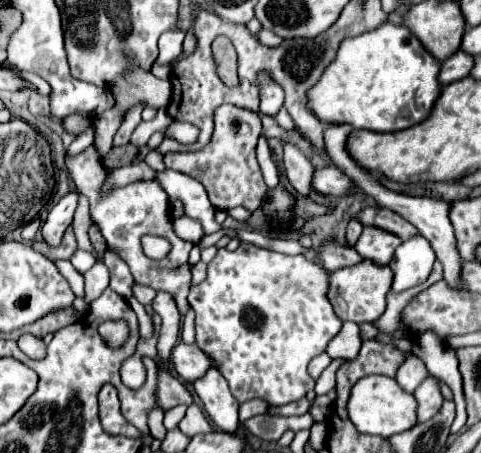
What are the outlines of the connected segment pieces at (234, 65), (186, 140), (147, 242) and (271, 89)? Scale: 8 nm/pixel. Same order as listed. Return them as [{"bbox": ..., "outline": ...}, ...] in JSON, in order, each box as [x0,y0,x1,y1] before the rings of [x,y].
[{"bbox":[212,38,238,86],"outline":[[[222,38],[212,44],[212,50],[222,82],[226,86],[238,84],[238,54],[234,52],[234,46],[226,38]]]},{"bbox":[166,120,198,144],"outline":[[[174,120],[168,128],[166,128],[166,136],[180,140],[180,144],[192,144],[198,140],[198,128],[194,128],[188,122],[178,122]]]},{"bbox":[142,236,170,260],"outline":[[[144,236],[142,238],[142,248],[144,248],[144,254],[152,260],[162,260],[168,256],[170,252],[170,242],[162,236]]]},{"bbox":[260,76,284,116],"outline":[[[260,76],[260,112],[266,116],[276,116],[284,104],[284,92],[278,84]]]}]

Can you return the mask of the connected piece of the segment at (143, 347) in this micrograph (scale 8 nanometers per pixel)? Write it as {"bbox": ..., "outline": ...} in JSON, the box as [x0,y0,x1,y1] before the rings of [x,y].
{"bbox":[138,334,169,372],"outline":[[[155,334],[151,339],[148,339],[148,342],[140,340],[140,344],[138,344],[138,354],[140,354],[140,356],[150,356],[152,360],[155,360],[158,365],[169,372],[169,364],[162,364],[158,357],[158,352],[156,352],[157,339],[158,335]]]}

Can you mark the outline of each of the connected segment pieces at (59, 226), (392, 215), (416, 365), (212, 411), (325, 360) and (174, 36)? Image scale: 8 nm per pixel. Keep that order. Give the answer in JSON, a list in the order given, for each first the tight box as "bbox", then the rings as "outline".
[{"bbox":[42,192,78,246],"outline":[[[70,192],[50,210],[46,224],[42,226],[42,238],[46,244],[58,246],[62,242],[66,228],[72,224],[76,202],[78,202],[78,192]]]},{"bbox":[358,208,420,240],"outline":[[[366,208],[358,214],[358,218],[362,220],[364,226],[378,226],[382,230],[388,230],[396,236],[400,236],[402,240],[406,240],[406,236],[418,236],[420,232],[402,216],[396,216],[396,212],[388,210],[388,208]]]},{"bbox":[396,352,428,392],"outline":[[[408,352],[404,364],[400,366],[400,370],[396,374],[396,380],[398,380],[398,384],[402,384],[402,388],[406,392],[414,392],[416,386],[422,382],[422,378],[426,378],[426,374],[428,374],[428,370],[426,370],[424,362],[418,356],[414,356],[412,352]]]},{"bbox":[194,368,238,434],"outline":[[[210,368],[204,378],[194,382],[194,390],[204,402],[204,410],[212,424],[226,434],[234,434],[238,428],[238,402],[234,400],[226,378],[218,374],[216,368]]]},{"bbox":[308,352,332,378],"outline":[[[324,352],[324,354],[320,354],[320,356],[316,356],[310,364],[308,364],[308,372],[310,372],[310,376],[312,378],[318,378],[320,374],[322,374],[322,370],[328,366],[332,362],[332,358]]]},{"bbox":[158,30,184,64],"outline":[[[170,30],[160,36],[160,54],[158,54],[158,64],[170,64],[180,52],[182,52],[182,40],[184,32],[180,30]]]}]

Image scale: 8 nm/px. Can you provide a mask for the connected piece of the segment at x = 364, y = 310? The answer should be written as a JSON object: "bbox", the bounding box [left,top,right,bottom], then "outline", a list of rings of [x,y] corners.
{"bbox":[328,260,392,324],"outline":[[[362,260],[354,266],[346,266],[330,274],[330,292],[328,298],[334,306],[334,312],[340,320],[350,320],[356,324],[376,322],[386,310],[386,294],[392,286],[392,272],[388,266],[378,266],[372,260]]]}

